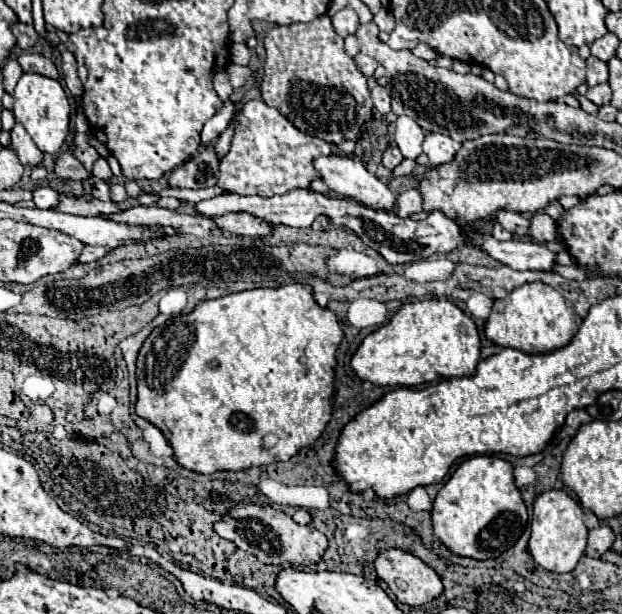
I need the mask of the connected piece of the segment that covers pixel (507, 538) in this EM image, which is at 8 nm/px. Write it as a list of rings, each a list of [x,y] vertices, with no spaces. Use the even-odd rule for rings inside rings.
[[[495,455],[465,459],[437,493],[431,509],[433,533],[447,549],[473,559],[495,559],[515,545],[527,525],[527,507],[515,487],[513,465]]]

